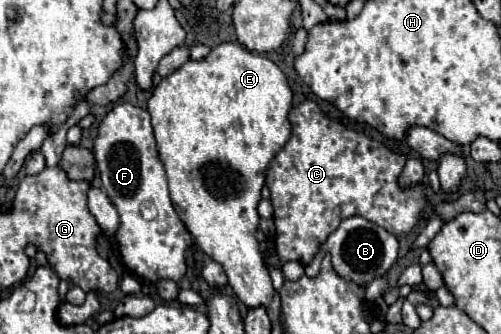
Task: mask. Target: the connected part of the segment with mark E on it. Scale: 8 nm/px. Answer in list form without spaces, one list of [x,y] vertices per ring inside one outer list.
[[[236,42],[216,46],[200,62],[188,60],[182,68],[154,86],[148,100],[148,112],[152,116],[152,128],[166,170],[172,204],[188,232],[194,236],[198,248],[222,264],[228,284],[246,306],[268,306],[274,294],[264,256],[254,236],[260,220],[256,208],[266,170],[272,158],[282,150],[282,144],[290,138],[290,106],[292,92],[284,72],[266,56],[250,52]]]

